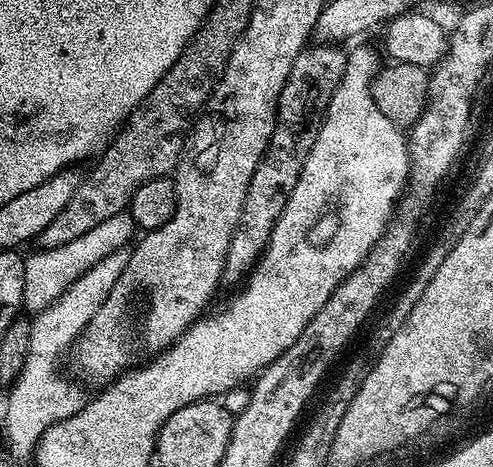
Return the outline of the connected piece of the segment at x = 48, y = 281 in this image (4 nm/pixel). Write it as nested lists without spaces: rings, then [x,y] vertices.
[[[129,212],[114,214],[109,220],[102,221],[90,232],[84,233],[75,241],[67,242],[55,249],[38,249],[30,257],[24,259],[23,269],[23,297],[21,304],[30,313],[37,313],[48,308],[55,300],[58,300],[64,291],[74,280],[80,278],[90,267],[94,267],[98,261],[104,259],[110,253],[125,248],[136,226]]]

